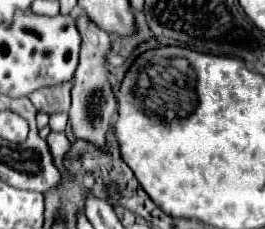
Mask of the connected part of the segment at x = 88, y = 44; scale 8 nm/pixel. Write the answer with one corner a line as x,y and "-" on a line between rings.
88,17
78,19
78,31
82,35
82,47
80,47
80,63
72,87
72,107
68,115
76,137
104,145
104,133
110,125
112,115
116,113
116,97
108,83
108,73
104,63
104,55
110,51
110,37
106,31
98,29

